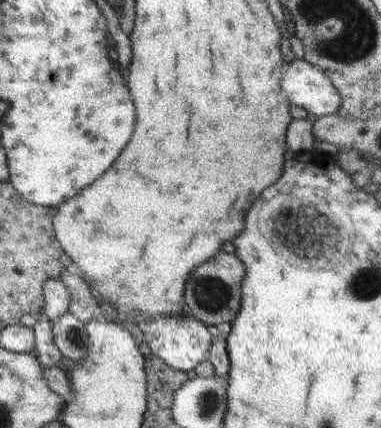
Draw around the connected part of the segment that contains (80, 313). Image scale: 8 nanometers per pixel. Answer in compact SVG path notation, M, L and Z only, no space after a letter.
M63 270L60 280L69 288L71 294L70 313L82 322L99 316L100 300L81 274L72 274L69 270Z

